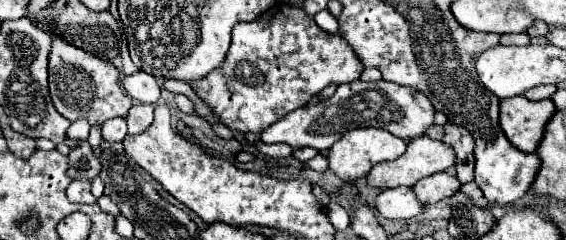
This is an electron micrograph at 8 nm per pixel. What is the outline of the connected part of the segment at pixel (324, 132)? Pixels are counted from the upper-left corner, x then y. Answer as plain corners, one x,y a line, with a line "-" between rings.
382,79
374,83
352,81
340,85
328,101
320,105
306,105
302,109
296,109
288,113
284,119
266,127
260,133
260,141
288,143
290,147
314,147
318,151
326,151
336,141
340,141
344,133
358,127
378,127
408,141
424,135
426,129
430,129
430,125
434,123
434,113
436,111
432,103
426,101
426,97
412,87
386,83

